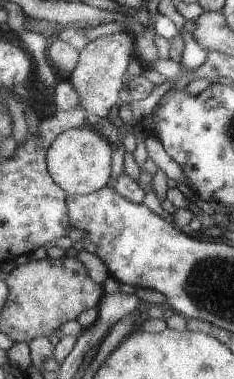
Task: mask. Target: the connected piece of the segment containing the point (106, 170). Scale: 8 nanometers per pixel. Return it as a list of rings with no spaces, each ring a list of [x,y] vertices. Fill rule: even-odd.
[[[71,128],[65,130],[47,152],[49,173],[67,194],[90,194],[106,187],[112,179],[113,146],[104,135],[100,135],[95,128]]]

